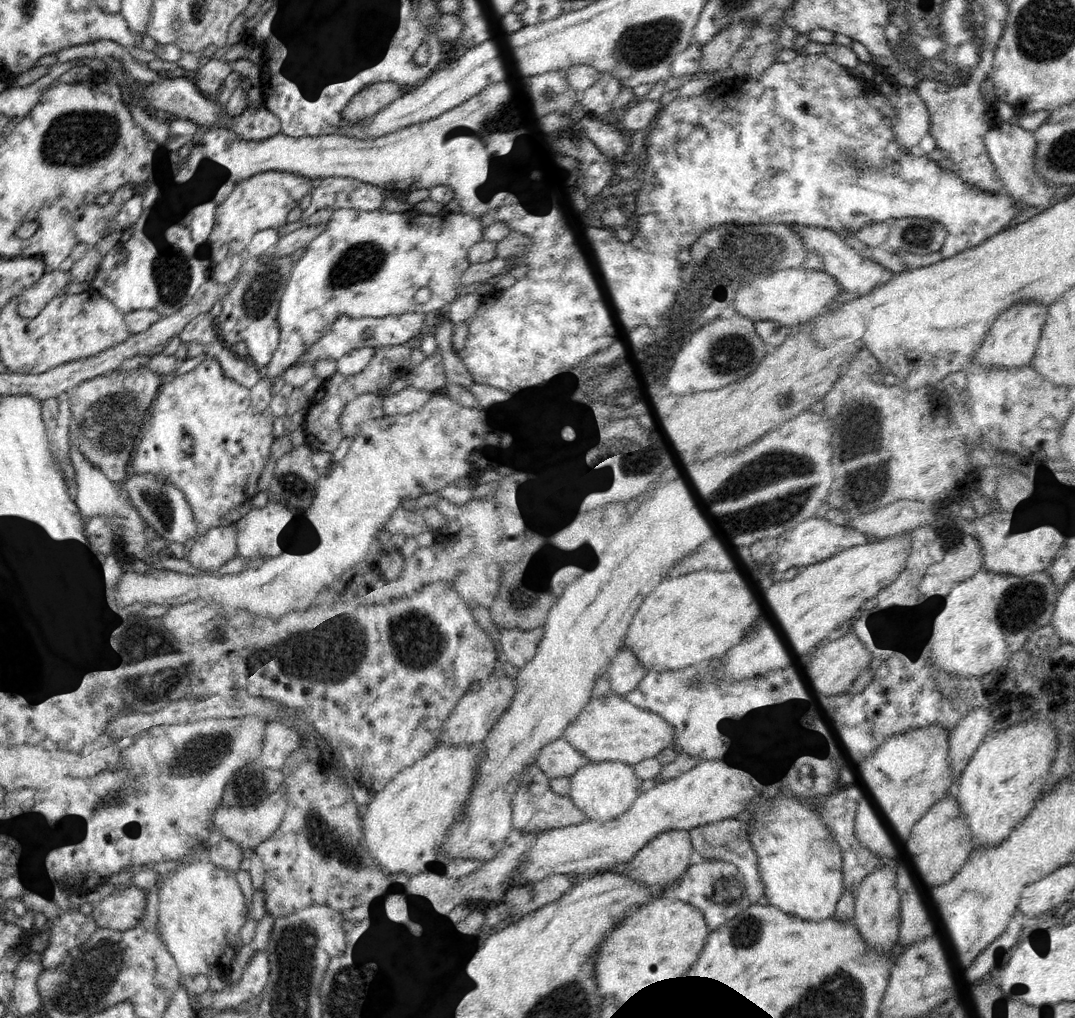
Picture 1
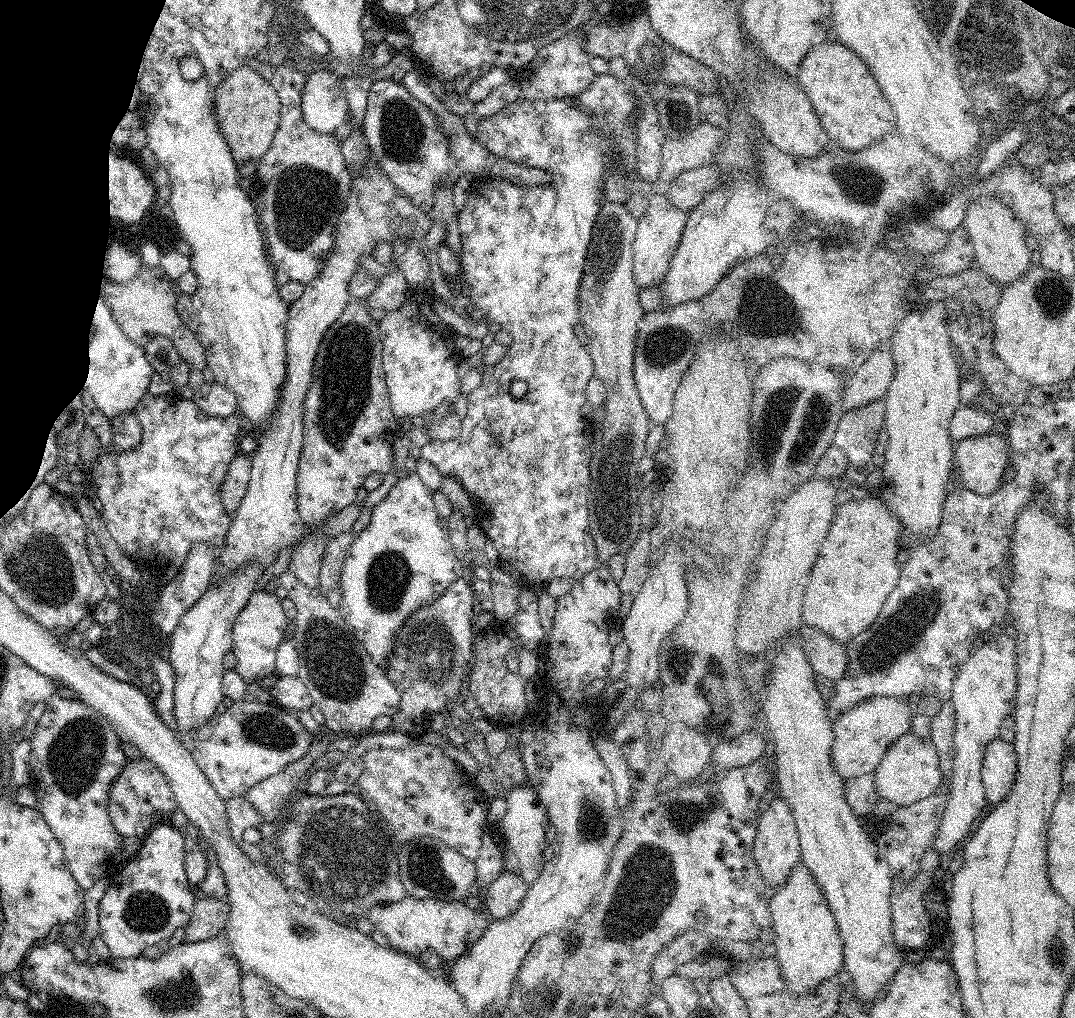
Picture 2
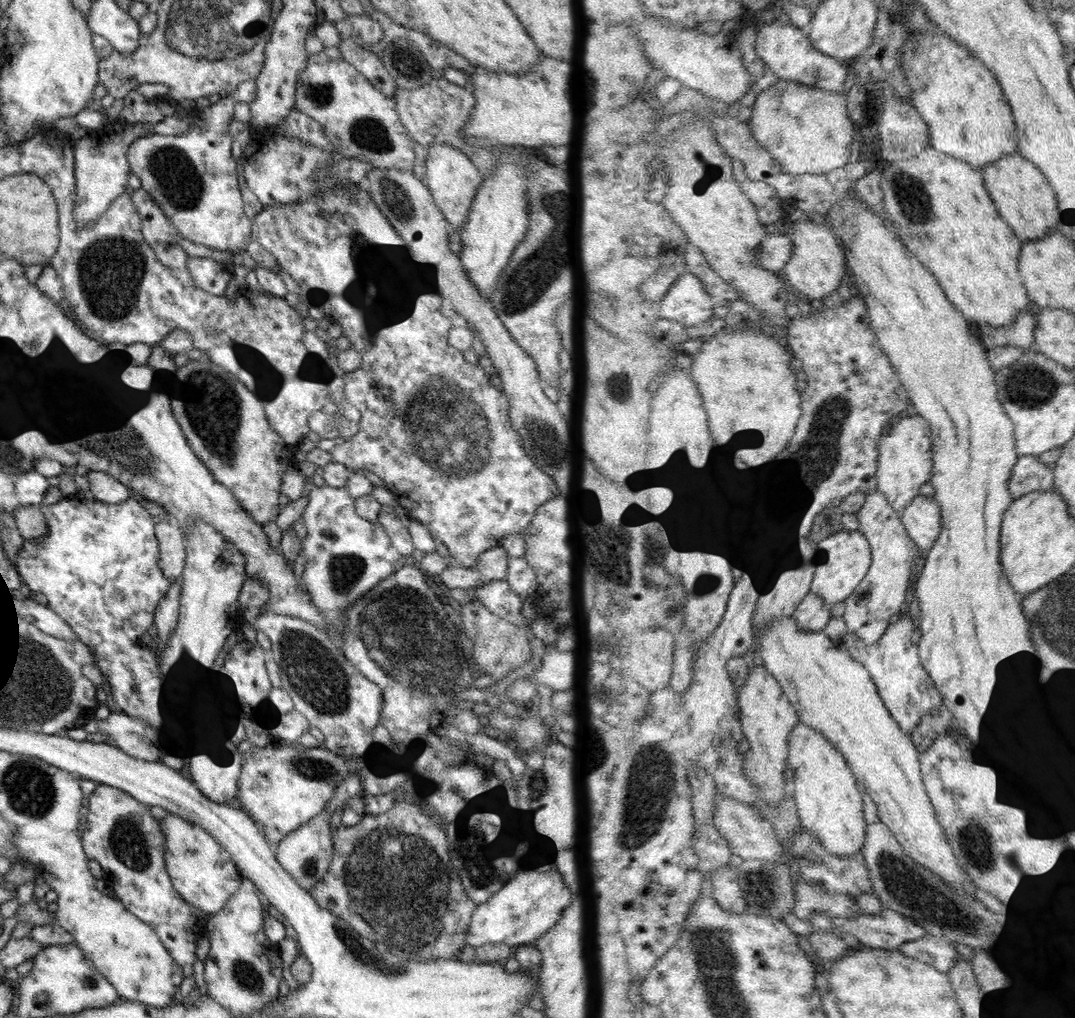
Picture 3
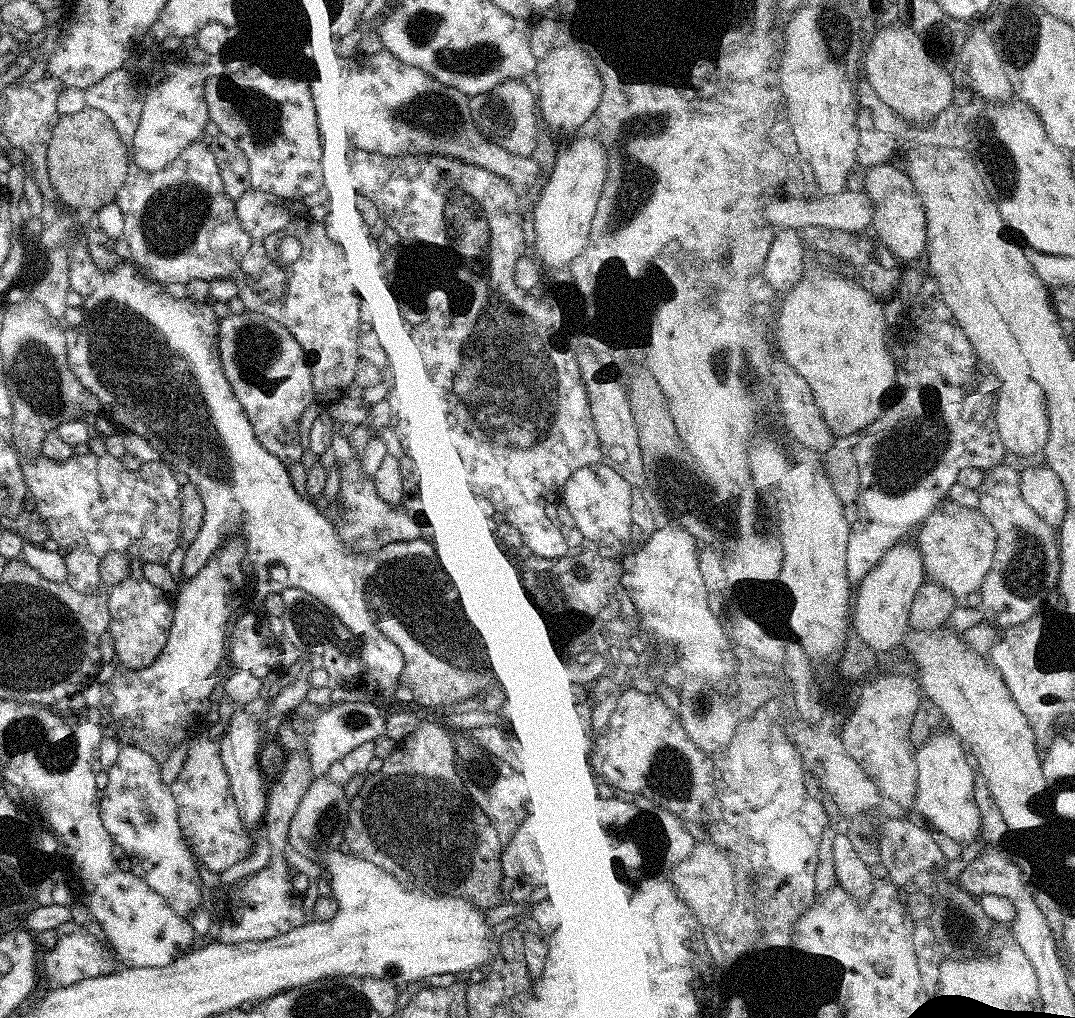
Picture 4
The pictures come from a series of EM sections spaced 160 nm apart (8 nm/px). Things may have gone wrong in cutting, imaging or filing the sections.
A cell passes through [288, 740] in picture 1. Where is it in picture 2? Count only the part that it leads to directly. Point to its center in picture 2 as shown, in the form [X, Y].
[680, 993]

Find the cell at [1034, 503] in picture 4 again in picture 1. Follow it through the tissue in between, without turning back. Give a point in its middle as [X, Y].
[660, 865]

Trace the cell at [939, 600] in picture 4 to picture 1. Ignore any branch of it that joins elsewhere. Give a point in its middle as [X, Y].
[557, 761]

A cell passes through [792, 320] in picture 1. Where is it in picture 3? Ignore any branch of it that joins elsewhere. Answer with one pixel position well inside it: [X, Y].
[452, 177]

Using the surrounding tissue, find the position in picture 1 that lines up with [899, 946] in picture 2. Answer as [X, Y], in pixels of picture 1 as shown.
[440, 905]

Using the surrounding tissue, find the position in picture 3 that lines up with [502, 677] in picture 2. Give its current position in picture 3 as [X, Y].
[491, 640]

